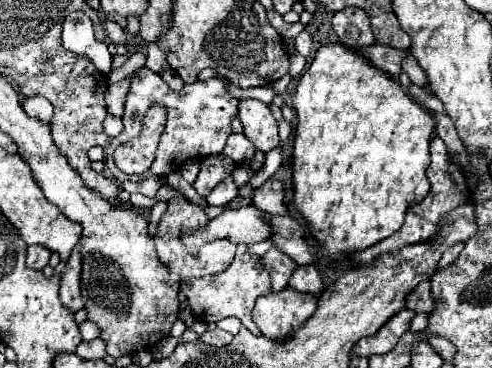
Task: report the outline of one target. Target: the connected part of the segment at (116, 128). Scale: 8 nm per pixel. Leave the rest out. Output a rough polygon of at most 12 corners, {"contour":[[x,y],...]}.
{"contour":[[107,114],[105,133],[117,138],[123,132],[121,118]]}

